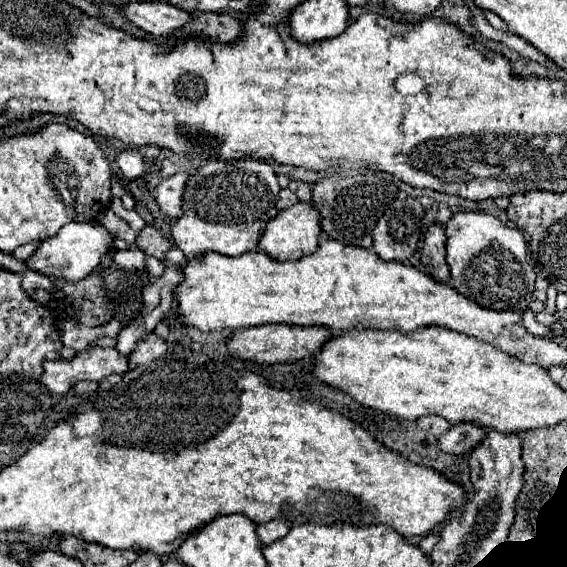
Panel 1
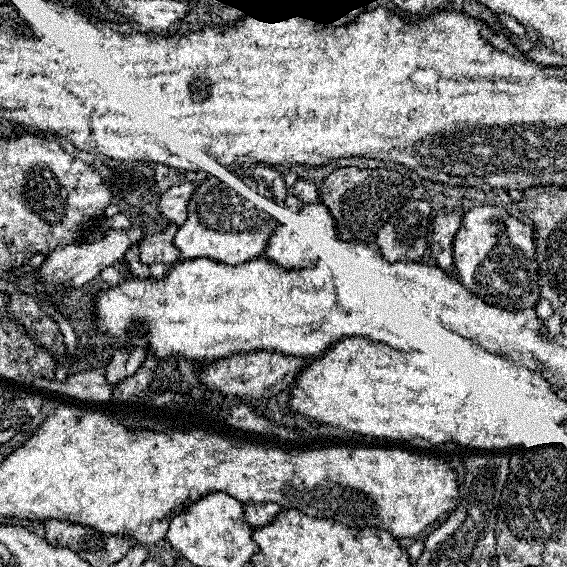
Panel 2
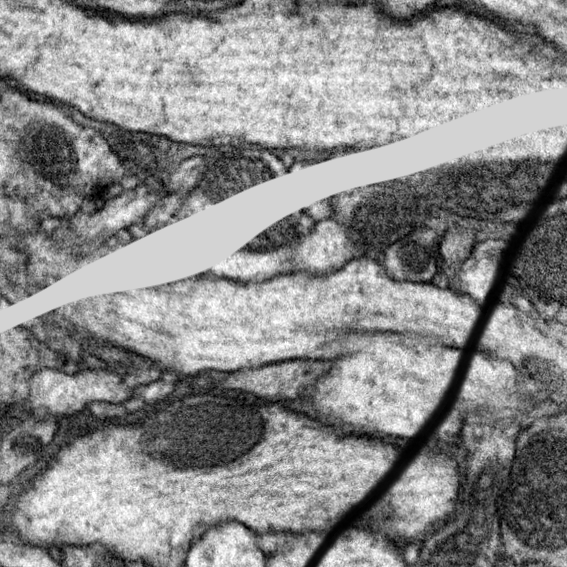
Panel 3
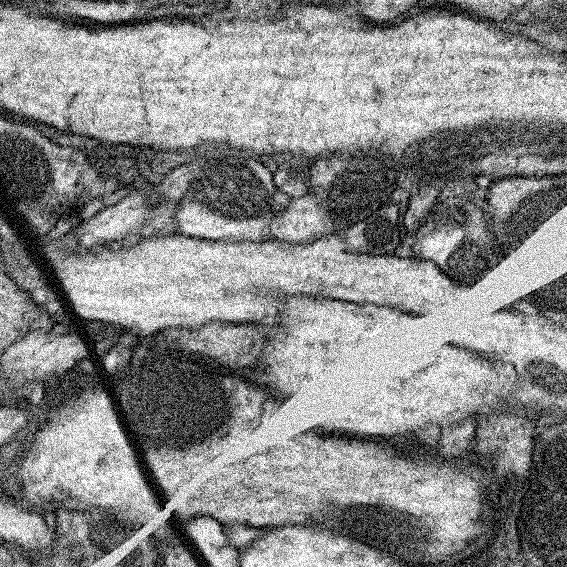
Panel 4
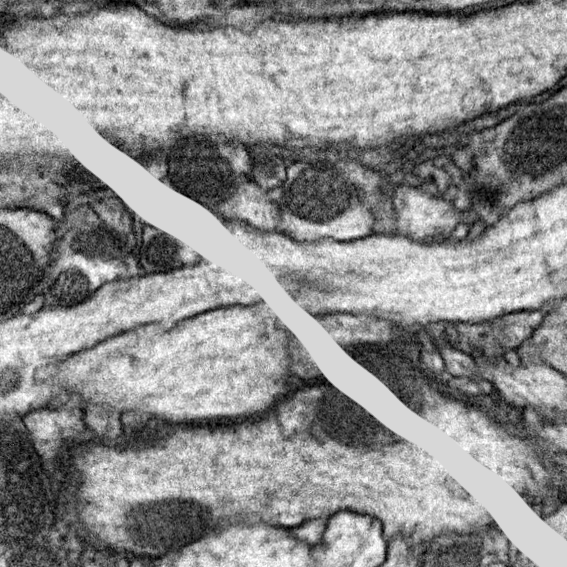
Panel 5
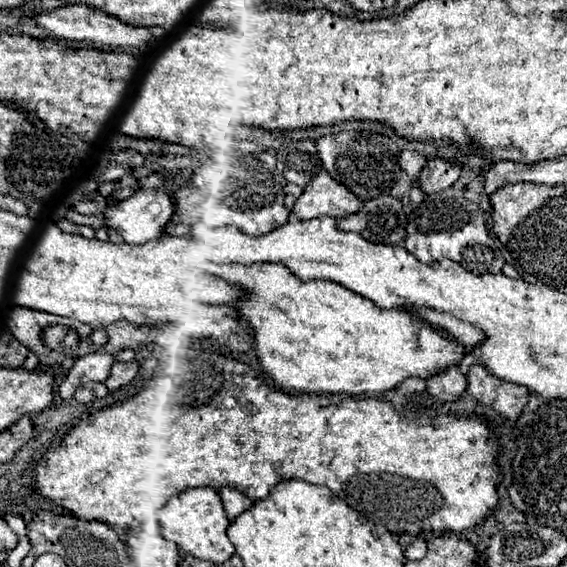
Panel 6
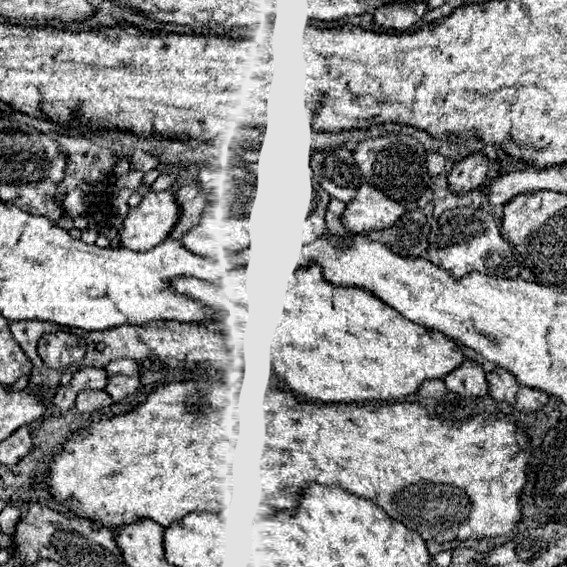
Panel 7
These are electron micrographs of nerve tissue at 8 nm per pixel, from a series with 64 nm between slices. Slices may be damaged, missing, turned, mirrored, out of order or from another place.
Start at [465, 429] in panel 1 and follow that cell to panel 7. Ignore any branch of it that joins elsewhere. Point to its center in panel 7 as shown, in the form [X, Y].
[471, 381]

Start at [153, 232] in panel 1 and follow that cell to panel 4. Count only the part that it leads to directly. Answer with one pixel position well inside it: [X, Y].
[161, 223]

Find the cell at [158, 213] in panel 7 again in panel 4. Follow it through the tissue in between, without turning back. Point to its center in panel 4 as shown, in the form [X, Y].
[112, 224]

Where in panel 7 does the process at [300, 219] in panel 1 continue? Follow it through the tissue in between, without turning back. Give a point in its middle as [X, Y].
[368, 211]

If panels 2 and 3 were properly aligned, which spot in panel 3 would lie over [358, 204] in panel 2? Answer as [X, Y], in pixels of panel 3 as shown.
[365, 223]

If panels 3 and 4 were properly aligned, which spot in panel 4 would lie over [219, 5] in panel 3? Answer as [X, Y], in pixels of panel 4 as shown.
[204, 10]

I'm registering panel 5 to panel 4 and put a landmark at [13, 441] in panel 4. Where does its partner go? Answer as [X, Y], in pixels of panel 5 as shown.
[562, 452]

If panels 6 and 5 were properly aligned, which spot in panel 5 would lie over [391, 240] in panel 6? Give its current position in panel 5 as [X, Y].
[155, 270]

